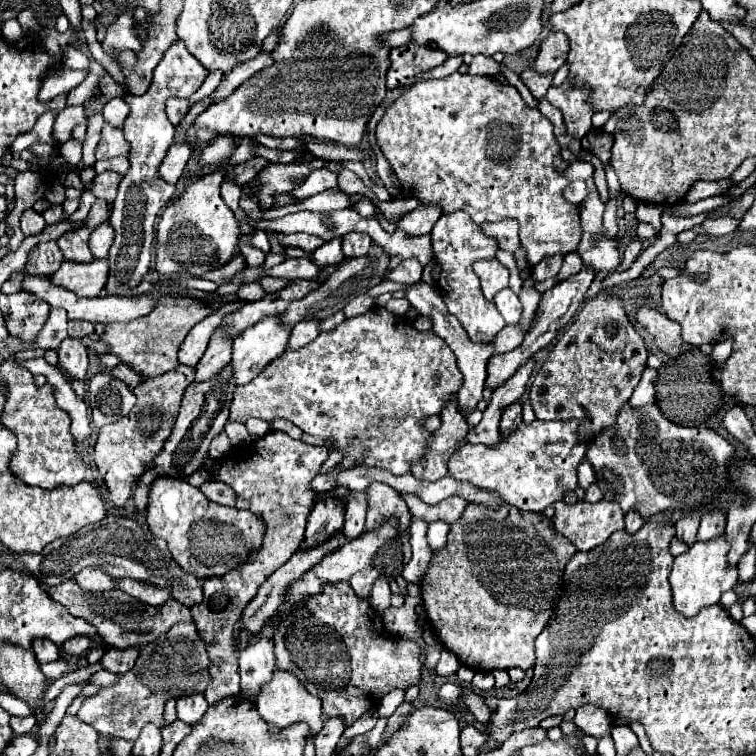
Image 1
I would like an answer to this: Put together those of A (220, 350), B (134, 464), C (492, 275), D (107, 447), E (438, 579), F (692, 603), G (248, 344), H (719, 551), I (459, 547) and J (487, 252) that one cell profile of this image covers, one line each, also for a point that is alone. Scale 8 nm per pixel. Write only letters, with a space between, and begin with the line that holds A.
A
B D
C
E I
F H
G
J

